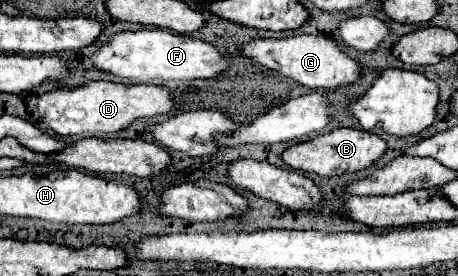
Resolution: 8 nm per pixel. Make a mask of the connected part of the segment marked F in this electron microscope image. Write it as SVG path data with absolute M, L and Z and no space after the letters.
M163 29L119 31L111 37L111 41L103 43L97 49L93 63L101 71L109 71L113 75L139 83L155 83L157 79L159 83L171 79L211 79L227 69L225 59L217 53L213 45L197 37L179 35Z

